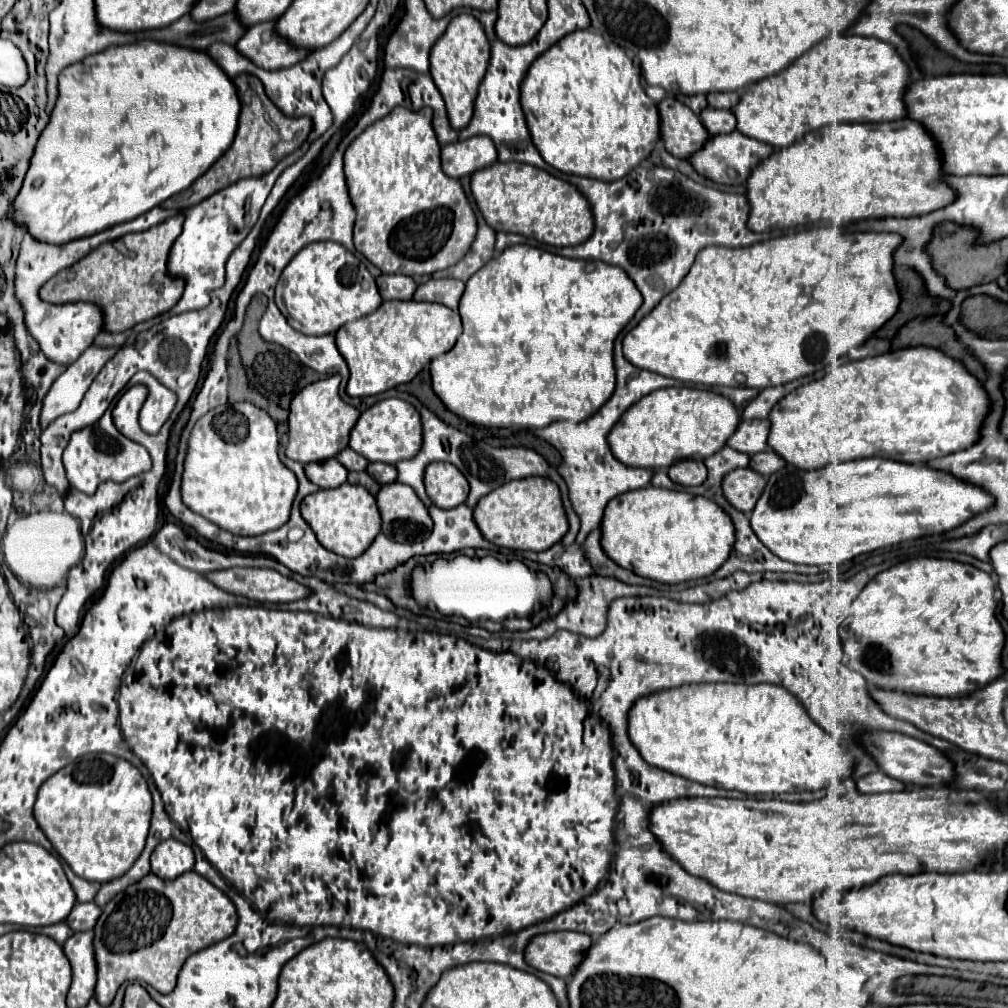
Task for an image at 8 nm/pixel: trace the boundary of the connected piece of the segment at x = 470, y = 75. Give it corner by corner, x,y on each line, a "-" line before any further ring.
460,14
450,24
440,42
432,48
430,54
430,72
432,78
446,102
450,126
462,130
470,124
474,116
474,102
478,96
478,86
484,80
484,72
490,62
490,40
484,34
482,24
472,14

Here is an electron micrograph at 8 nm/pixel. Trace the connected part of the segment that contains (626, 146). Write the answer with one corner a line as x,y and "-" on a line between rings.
592,30
568,34
530,66
522,82
522,106
536,148
542,158
560,172
608,182
618,180
640,166
642,160
650,158
660,142
660,112
656,102
644,92
640,66
628,58
622,46
606,42

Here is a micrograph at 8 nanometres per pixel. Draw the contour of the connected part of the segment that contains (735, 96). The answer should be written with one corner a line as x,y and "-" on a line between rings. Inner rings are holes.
712,92
708,94
708,104
712,108
728,108
732,110
736,106
736,102
740,102
740,94
738,92

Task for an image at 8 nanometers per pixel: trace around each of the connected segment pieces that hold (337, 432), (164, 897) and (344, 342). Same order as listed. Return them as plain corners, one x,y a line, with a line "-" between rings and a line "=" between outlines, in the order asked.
334,374
330,378
318,380
308,390
300,390
290,406
290,442
286,446
286,456
292,460
298,460
302,464
310,462
322,462
326,458
334,458
338,452
348,448
350,432
356,426
360,418
360,410
346,404
340,394
340,374
=
194,870
182,874
178,880
162,880
156,874
148,874
148,878
142,878
140,882
136,882
136,886
130,886
128,890
124,890
124,894
118,894
116,898
112,898
112,902
108,902
108,906
102,908
102,916
94,928
96,962
98,962
96,1000
102,1006
110,1006
116,996
116,990
124,982
134,980
148,982
150,986
154,986
158,992
164,994
172,992
176,988
176,978
186,958
232,936
236,924
238,914
232,900
=
416,300
384,302
374,314
344,324
336,332
336,346
350,368
350,380
346,386
348,396
374,396
414,380
414,376
428,366
432,358
452,350
460,334
462,320
456,310

